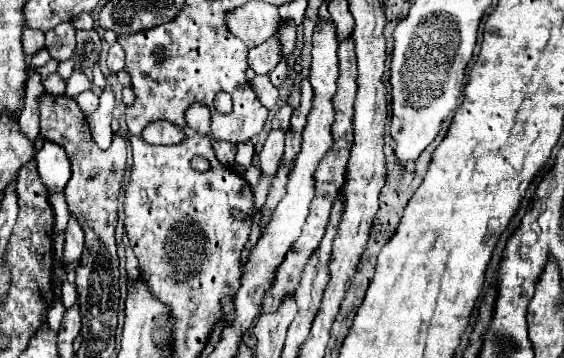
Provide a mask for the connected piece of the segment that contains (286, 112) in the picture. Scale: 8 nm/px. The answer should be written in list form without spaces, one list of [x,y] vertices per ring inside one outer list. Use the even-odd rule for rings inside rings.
[[[284,104],[272,118],[272,128],[284,128],[288,130],[290,128],[290,118],[294,114],[294,108],[290,104]]]

